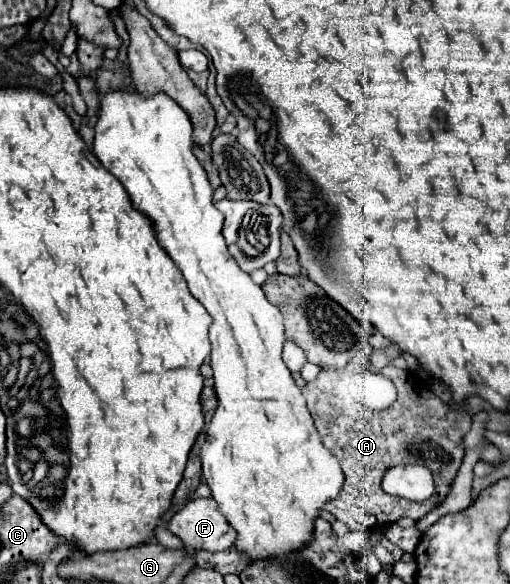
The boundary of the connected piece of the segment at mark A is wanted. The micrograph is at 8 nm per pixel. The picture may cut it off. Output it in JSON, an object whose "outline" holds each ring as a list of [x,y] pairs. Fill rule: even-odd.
{"outline":[[[396,366],[384,368],[384,376],[398,388],[396,402],[384,410],[362,410],[354,400],[342,402],[338,374],[342,374],[342,370],[322,370],[316,380],[302,388],[324,446],[338,458],[344,470],[344,486],[338,498],[330,500],[324,510],[332,512],[336,520],[342,520],[350,530],[360,532],[382,528],[400,516],[412,520],[422,518],[438,506],[450,490],[464,458],[464,436],[470,430],[470,414],[444,404],[416,376]],[[396,464],[424,464],[430,468],[436,484],[430,502],[408,502],[382,490],[382,474]]]}

